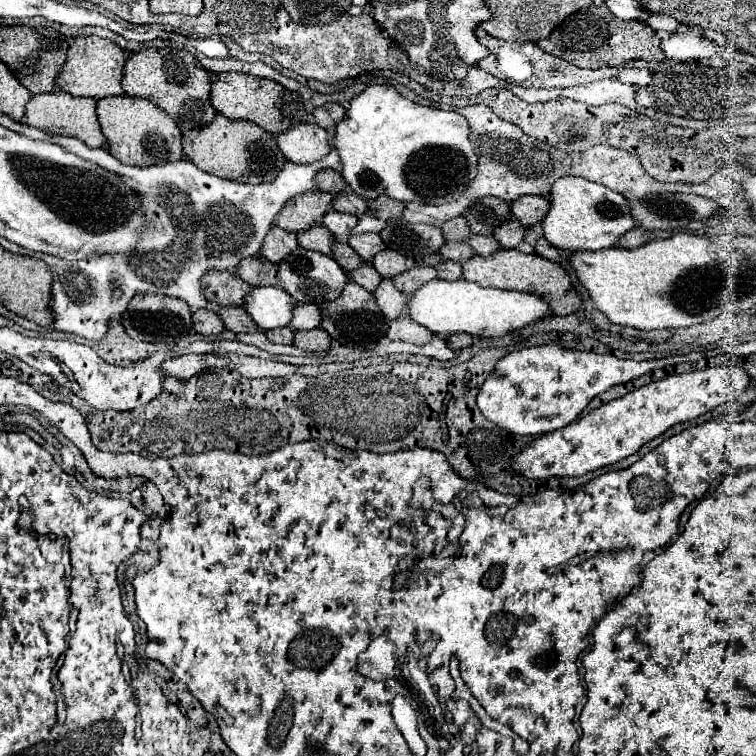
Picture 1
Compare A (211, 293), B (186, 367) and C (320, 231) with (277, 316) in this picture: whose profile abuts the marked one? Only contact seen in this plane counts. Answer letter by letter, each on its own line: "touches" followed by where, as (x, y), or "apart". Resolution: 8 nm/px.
A: touches (246, 297)
B: apart
C: apart

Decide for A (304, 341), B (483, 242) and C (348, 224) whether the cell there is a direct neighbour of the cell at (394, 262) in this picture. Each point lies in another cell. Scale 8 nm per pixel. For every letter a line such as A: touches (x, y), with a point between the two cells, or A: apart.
A: apart
B: apart
C: apart

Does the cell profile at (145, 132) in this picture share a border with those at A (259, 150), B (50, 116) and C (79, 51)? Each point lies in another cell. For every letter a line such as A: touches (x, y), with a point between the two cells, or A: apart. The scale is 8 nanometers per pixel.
A: touches (181, 147)
B: touches (99, 122)
C: touches (110, 96)

